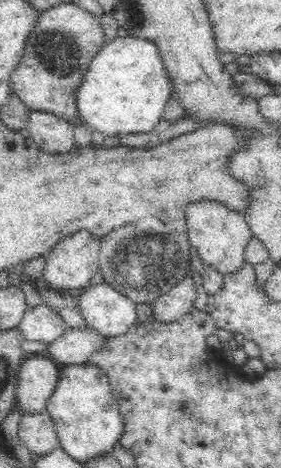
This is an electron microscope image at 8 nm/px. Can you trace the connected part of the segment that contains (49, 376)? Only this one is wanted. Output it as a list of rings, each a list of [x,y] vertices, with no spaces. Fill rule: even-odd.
[[[26,355],[19,364],[17,408],[28,414],[45,413],[58,378],[58,364],[41,355]]]

